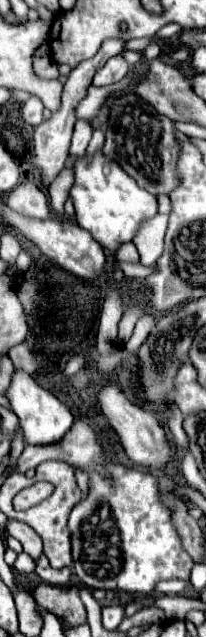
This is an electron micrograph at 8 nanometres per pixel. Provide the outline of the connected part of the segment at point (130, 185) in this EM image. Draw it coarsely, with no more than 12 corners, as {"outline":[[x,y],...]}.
{"outline":[[101,148],[73,160],[75,220],[109,252],[157,198]]}

